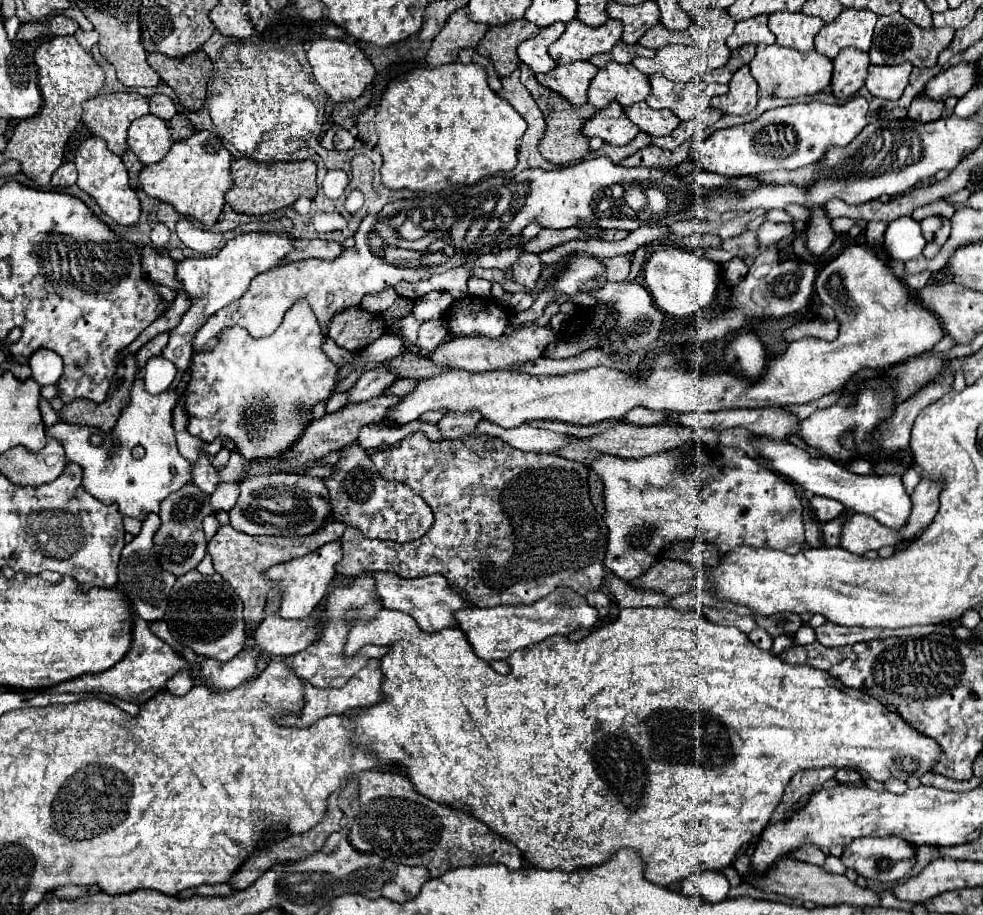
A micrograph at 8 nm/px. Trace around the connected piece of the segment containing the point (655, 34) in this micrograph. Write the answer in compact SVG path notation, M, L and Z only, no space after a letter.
M657 23L655 27L651 27L651 29L639 39L639 43L641 43L643 47L649 47L649 49L659 49L659 47L669 45L669 43L681 43L681 45L685 45L685 43L689 43L689 39L687 39L685 31L669 31L669 29L665 29L661 23Z

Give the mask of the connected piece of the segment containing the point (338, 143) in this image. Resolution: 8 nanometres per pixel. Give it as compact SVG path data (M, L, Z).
M335 127L335 149L347 151L347 149L353 149L353 143L355 143L355 137L351 135L351 131Z

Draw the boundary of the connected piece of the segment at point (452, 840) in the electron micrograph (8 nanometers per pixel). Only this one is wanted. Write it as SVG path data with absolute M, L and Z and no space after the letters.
M363 771L359 779L361 813L349 829L349 843L361 853L377 853L385 859L405 865L423 865L431 877L441 877L455 867L505 865L509 871L521 869L521 851L507 839L487 829L475 817L463 811L435 803L419 795L411 781L391 771Z

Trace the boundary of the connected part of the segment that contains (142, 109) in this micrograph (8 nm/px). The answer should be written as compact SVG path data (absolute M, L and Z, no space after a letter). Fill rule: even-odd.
M127 91L95 95L83 103L83 123L93 135L105 139L115 155L123 155L127 149L125 137L129 125L147 113L147 97Z

